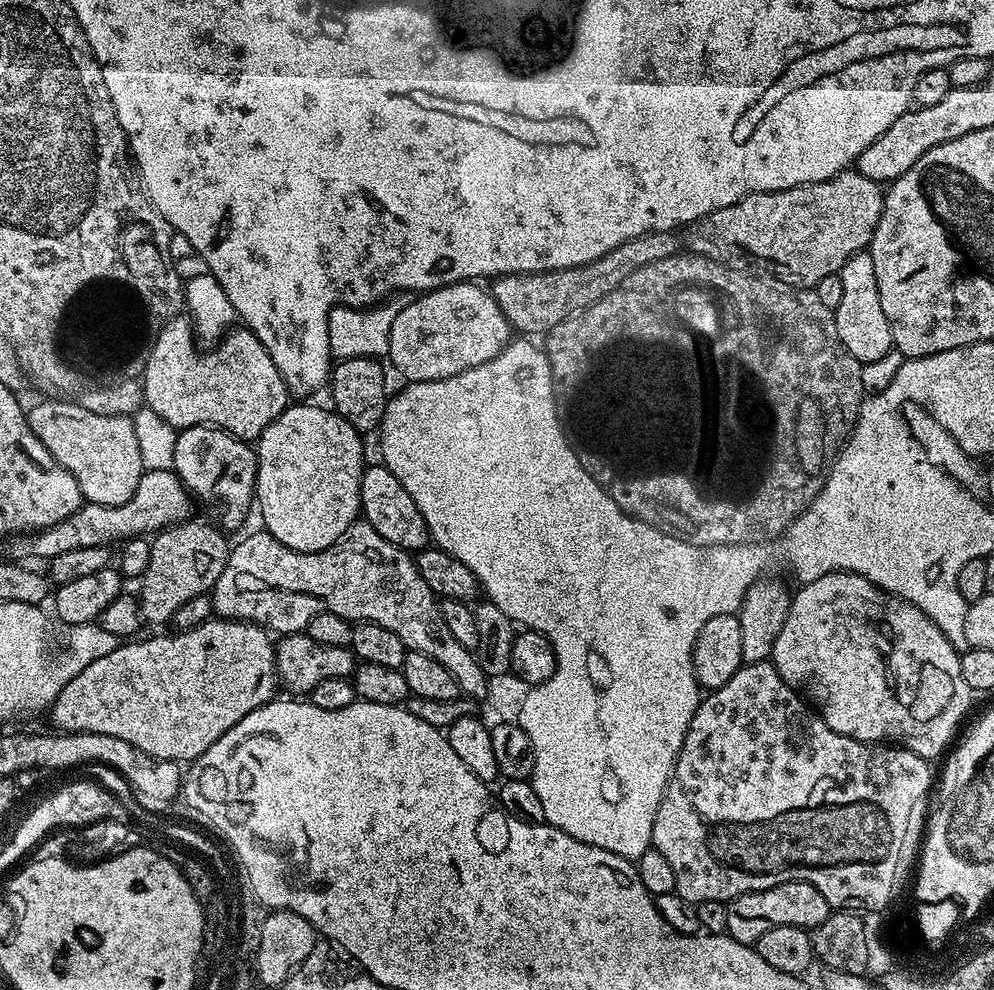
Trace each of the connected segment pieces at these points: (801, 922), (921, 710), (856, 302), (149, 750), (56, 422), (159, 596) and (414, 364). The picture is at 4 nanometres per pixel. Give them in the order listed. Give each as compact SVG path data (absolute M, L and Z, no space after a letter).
M797 880L770 886L766 890L747 892L727 901L727 905L727 935L749 946L755 945L756 940L762 938L762 934L766 934L766 930L774 926L798 926L815 930L826 922L830 913L826 898L822 898L820 891L806 882Z
M831 572L797 589L792 598L792 605L788 607L788 613L782 622L782 630L778 630L778 638L774 642L774 650L770 657L770 662L778 670L781 678L794 691L811 701L826 722L826 726L830 726L830 730L838 734L865 742L887 742L892 746L903 746L929 762L935 761L935 756L943 757L946 749L953 743L952 735L959 730L960 723L963 722L964 715L974 700L974 693L962 679L960 652L948 641L946 634L942 634L938 625L926 614L922 614L918 606L907 604L897 596L891 596L889 592L882 591L866 578L853 572Z
M865 250L851 256L840 268L842 302L834 309L838 338L844 349L861 364L875 362L882 354L893 351L890 322L882 311L882 298L878 294L878 278L874 278L874 258Z
M209 618L205 624L175 634L177 636L152 636L149 640L136 638L121 643L111 654L98 658L98 662L90 662L78 678L70 678L62 694L52 701L50 715L57 729L110 734L154 758L191 762L210 750L210 746L214 746L226 730L242 722L246 714L269 704L277 695L276 645L260 625L246 620Z
M44 400L31 409L27 409L30 430L50 450L50 454L78 482L80 495L89 504L102 506L122 506L122 502L130 502L134 490L146 471L142 462L142 454L138 451L138 434L134 434L132 420L126 416L103 416L94 414L94 410L86 410L78 402L72 404L68 400Z
M189 518L181 524L171 524L161 532L151 537L150 562L146 565L143 576L138 581L138 599L140 602L140 615L145 621L152 624L168 624L172 615L178 610L178 606L186 606L190 598L211 593L212 587L218 582L222 570L228 561L230 551L230 540L227 540L225 533L215 523L207 524L204 520Z
M460 281L448 284L446 287L432 289L415 297L410 304L404 304L390 328L390 346L387 359L389 365L404 378L407 383L418 381L438 381L442 378L453 377L454 374L464 373L474 366L484 365L497 356L511 343L512 327L502 314L501 308L485 287L480 288L475 281Z

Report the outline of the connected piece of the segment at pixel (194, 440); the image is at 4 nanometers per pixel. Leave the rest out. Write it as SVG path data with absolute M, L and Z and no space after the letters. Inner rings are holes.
M195 424L192 428L182 428L177 431L174 442L174 462L171 471L184 483L185 488L193 497L204 500L217 500L225 504L232 512L244 512L253 507L256 495L256 449L247 440L239 440L221 428L213 428L211 424Z

